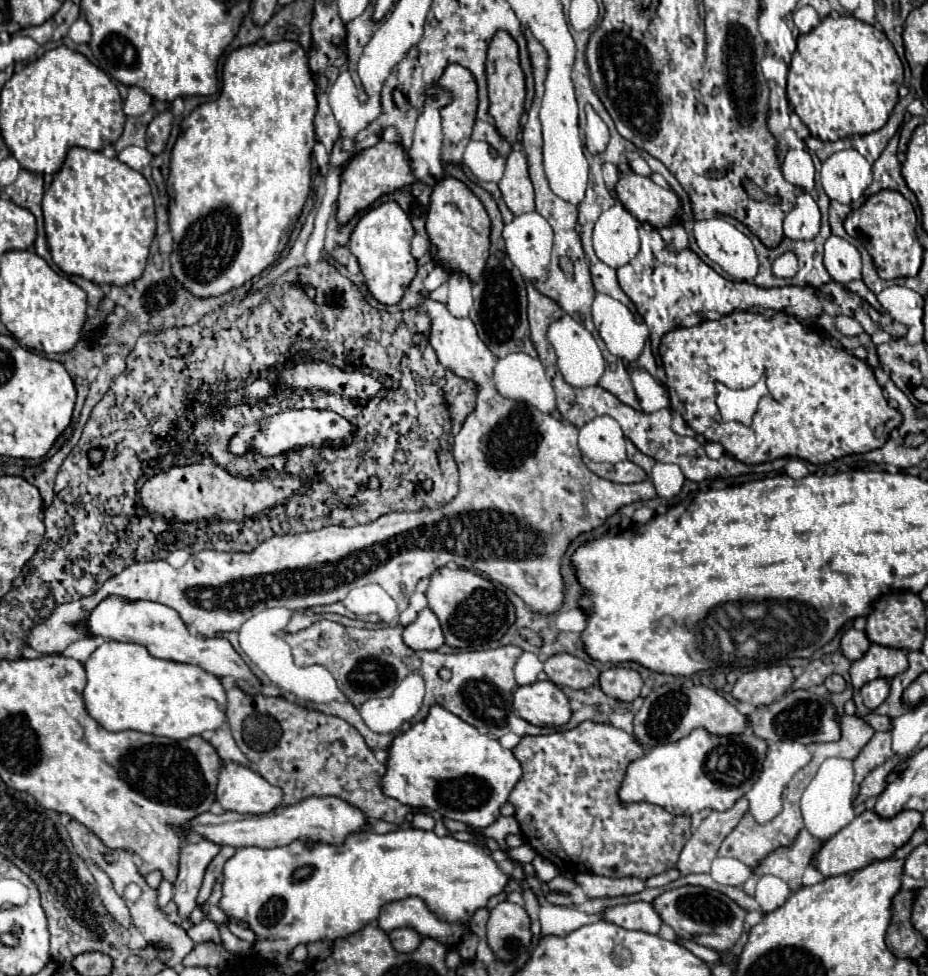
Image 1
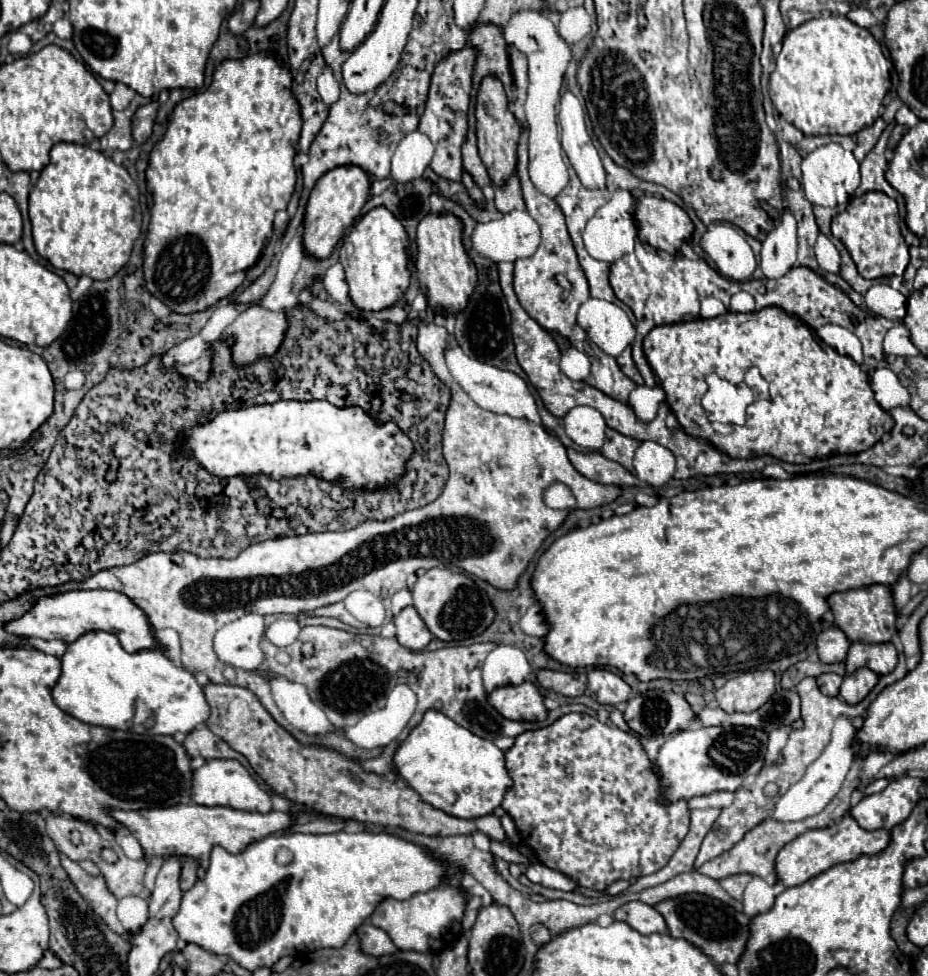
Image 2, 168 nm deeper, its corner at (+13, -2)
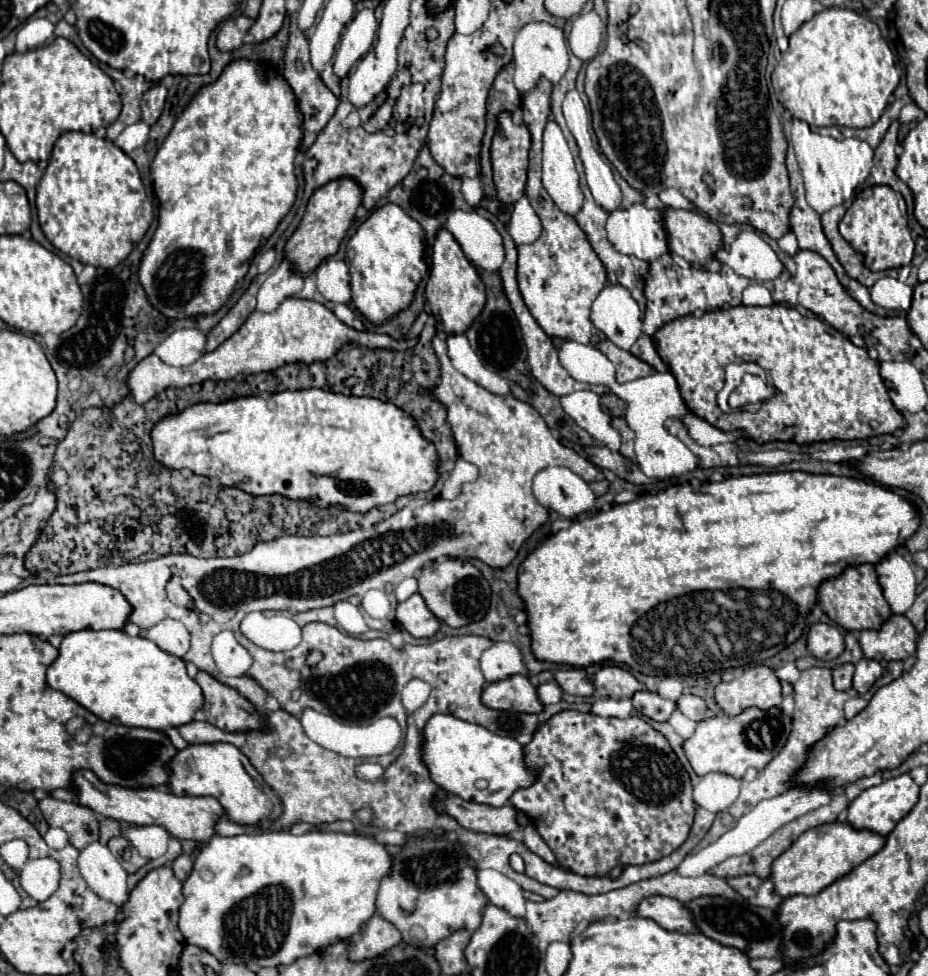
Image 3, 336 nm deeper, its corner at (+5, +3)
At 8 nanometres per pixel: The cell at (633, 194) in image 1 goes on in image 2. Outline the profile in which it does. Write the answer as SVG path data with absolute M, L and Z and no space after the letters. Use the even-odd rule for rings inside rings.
M641 197L635 211L639 239L657 251L677 253L691 239L695 225L689 215L675 203L659 197Z

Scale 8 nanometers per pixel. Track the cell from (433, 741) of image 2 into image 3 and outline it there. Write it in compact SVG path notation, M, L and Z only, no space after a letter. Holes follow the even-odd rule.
M433 714L429 718L423 728L421 760L439 788L463 800L487 806L505 806L517 788L535 782L535 776L523 764L523 746L515 738L493 734L453 714Z

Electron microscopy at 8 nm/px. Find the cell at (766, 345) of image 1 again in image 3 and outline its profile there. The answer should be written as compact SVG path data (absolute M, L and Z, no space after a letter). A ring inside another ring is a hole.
M773 304L773 306L733 306L729 310L715 310L715 312L705 312L705 314L689 314L689 316L681 316L681 318L675 318L671 322L667 322L663 328L659 328L653 336L653 344L655 344L655 350L657 354L661 356L661 360L669 366L671 374L677 378L677 384L679 384L679 390L681 390L681 396L683 396L683 402L685 406L699 418L707 420L711 426L723 430L723 432L743 432L747 438L755 440L757 444L765 444L765 442L775 442L775 440L783 440L783 442L797 442L797 444L813 444L813 442L829 442L829 440L865 440L865 438L873 438L873 436L881 436L881 434L893 434L895 430L903 428L905 426L905 418L901 416L901 412L893 406L893 402L889 400L889 394L887 394L887 386L879 374L879 364L875 360L869 358L867 350L865 348L859 348L855 346L853 342L849 342L849 338L845 334L841 334L839 330L835 330L833 326L821 322L819 318L805 318L801 316L795 308L789 308L789 306L783 306L783 304ZM733 362L733 364L743 364L743 362L757 362L761 368L763 368L763 374L765 374L765 383L773 386L777 390L777 394L773 397L773 401L781 402L781 408L775 408L771 412L771 404L765 401L761 404L761 408L765 410L759 410L755 414L749 414L749 412L735 412L735 414L723 414L717 404L715 404L715 396L717 392L721 390L721 384L725 380L725 374L723 374L723 368Z

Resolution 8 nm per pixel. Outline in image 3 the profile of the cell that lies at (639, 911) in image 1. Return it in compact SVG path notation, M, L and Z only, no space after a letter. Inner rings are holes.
M649 896L641 900L637 906L637 916L639 918L651 918L665 930L675 930L675 932L695 932L695 924L691 918L691 912L683 906L683 902L667 898L667 896Z

